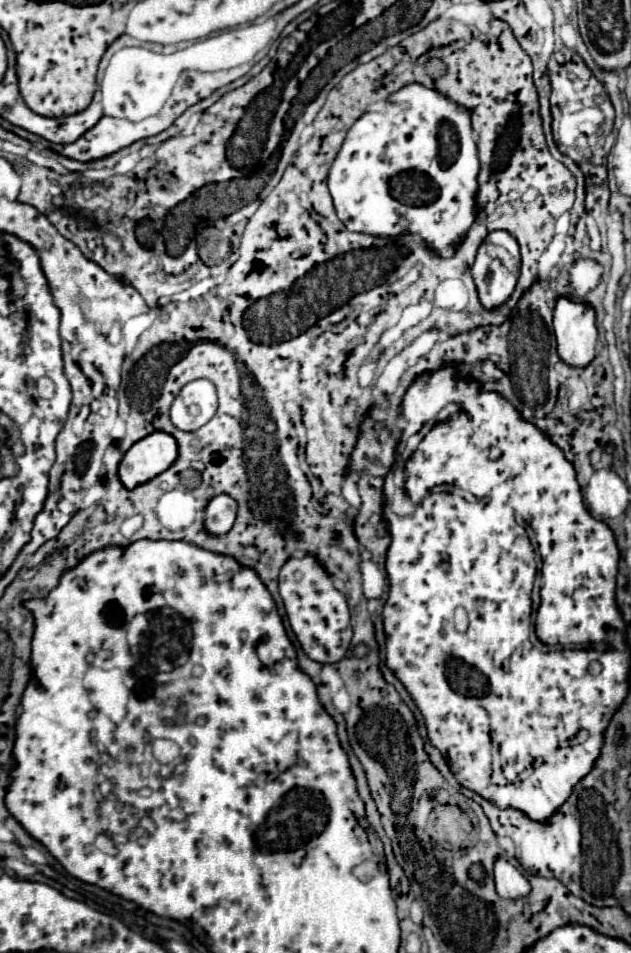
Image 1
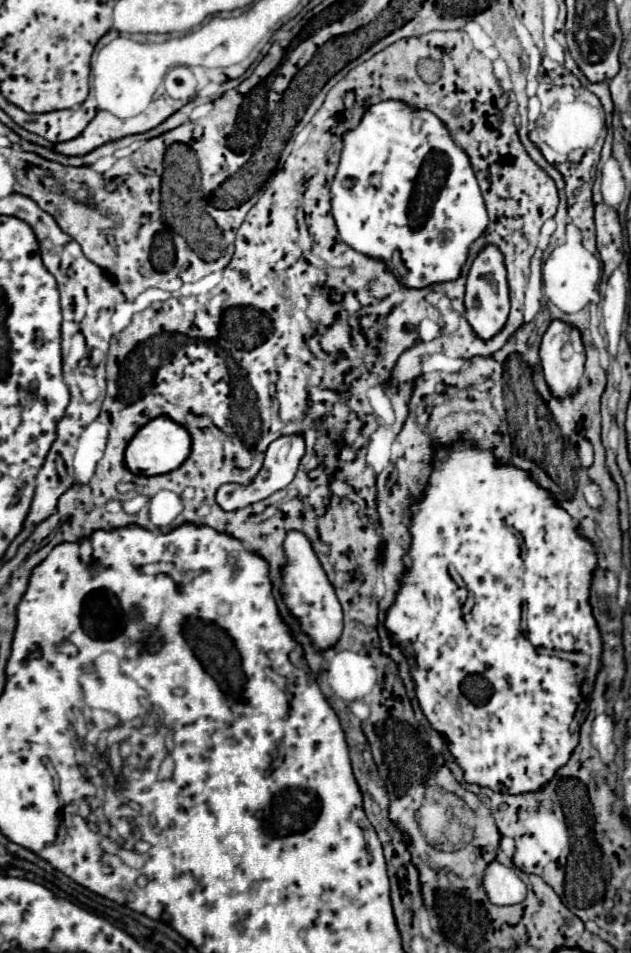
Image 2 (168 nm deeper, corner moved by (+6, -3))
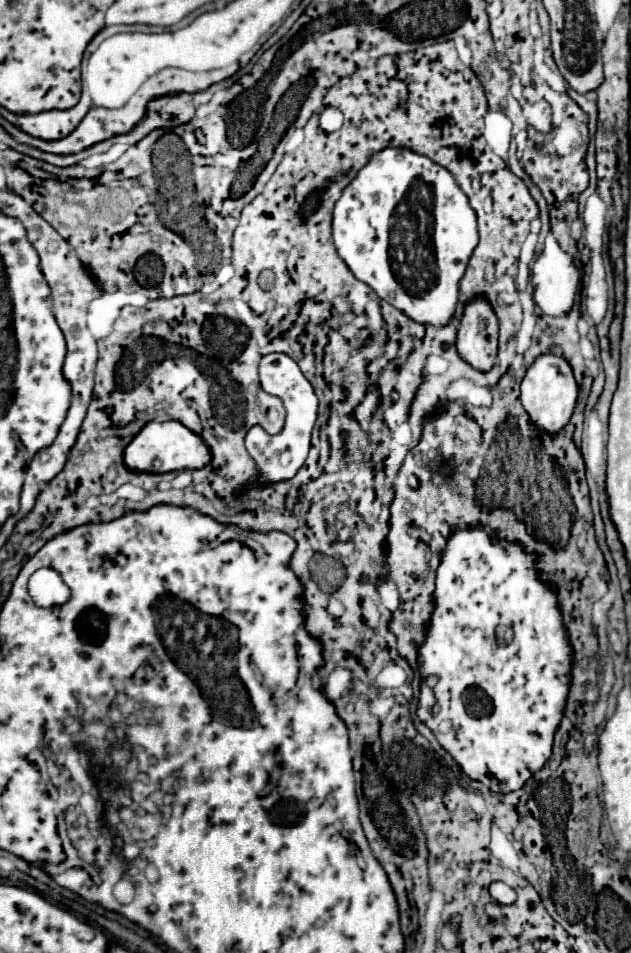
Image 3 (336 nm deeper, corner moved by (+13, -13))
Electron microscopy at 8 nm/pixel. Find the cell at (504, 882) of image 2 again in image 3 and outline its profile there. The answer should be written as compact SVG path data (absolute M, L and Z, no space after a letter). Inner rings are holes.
M494 881L490 885L490 895L500 905L512 905L516 901L516 891L512 887L508 887L506 883L500 883L500 881Z

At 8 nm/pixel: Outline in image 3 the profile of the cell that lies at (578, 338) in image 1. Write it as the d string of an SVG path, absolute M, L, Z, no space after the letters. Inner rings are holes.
M544 353L534 359L534 363L528 367L524 375L520 391L522 391L520 401L524 409L528 411L530 419L548 433L560 431L570 421L576 399L578 399L578 383L574 379L570 363L564 357L558 357L552 353Z

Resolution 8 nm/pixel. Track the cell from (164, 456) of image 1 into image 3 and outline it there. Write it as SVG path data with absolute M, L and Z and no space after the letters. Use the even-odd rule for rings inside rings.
M150 421L126 447L124 463L130 471L138 473L170 473L184 469L200 469L210 463L210 451L208 447L204 447L204 441L198 435L192 435L192 431L188 431L182 423Z

